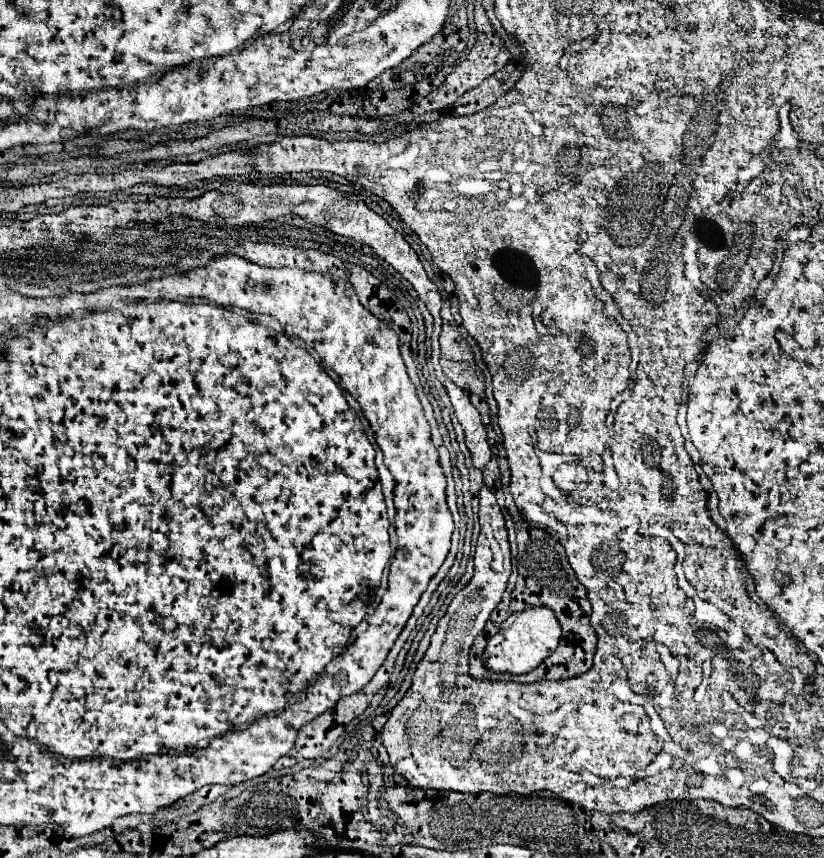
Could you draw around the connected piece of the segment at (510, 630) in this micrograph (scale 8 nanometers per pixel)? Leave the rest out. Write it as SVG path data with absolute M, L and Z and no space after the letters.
M534 607L522 613L512 613L500 627L500 631L488 641L482 661L494 673L522 675L536 669L560 643L562 629L556 615L546 607Z

